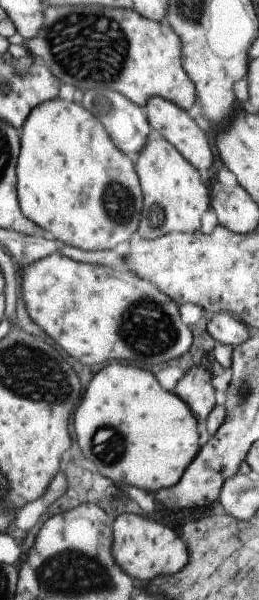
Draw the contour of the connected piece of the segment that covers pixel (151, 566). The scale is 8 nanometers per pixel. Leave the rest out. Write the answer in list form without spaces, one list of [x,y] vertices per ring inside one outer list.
[[[121,513],[112,521],[112,550],[116,550],[116,562],[124,566],[126,574],[132,574],[136,580],[148,580],[158,574],[178,572],[188,560],[184,542],[166,526],[156,520],[133,513]]]

